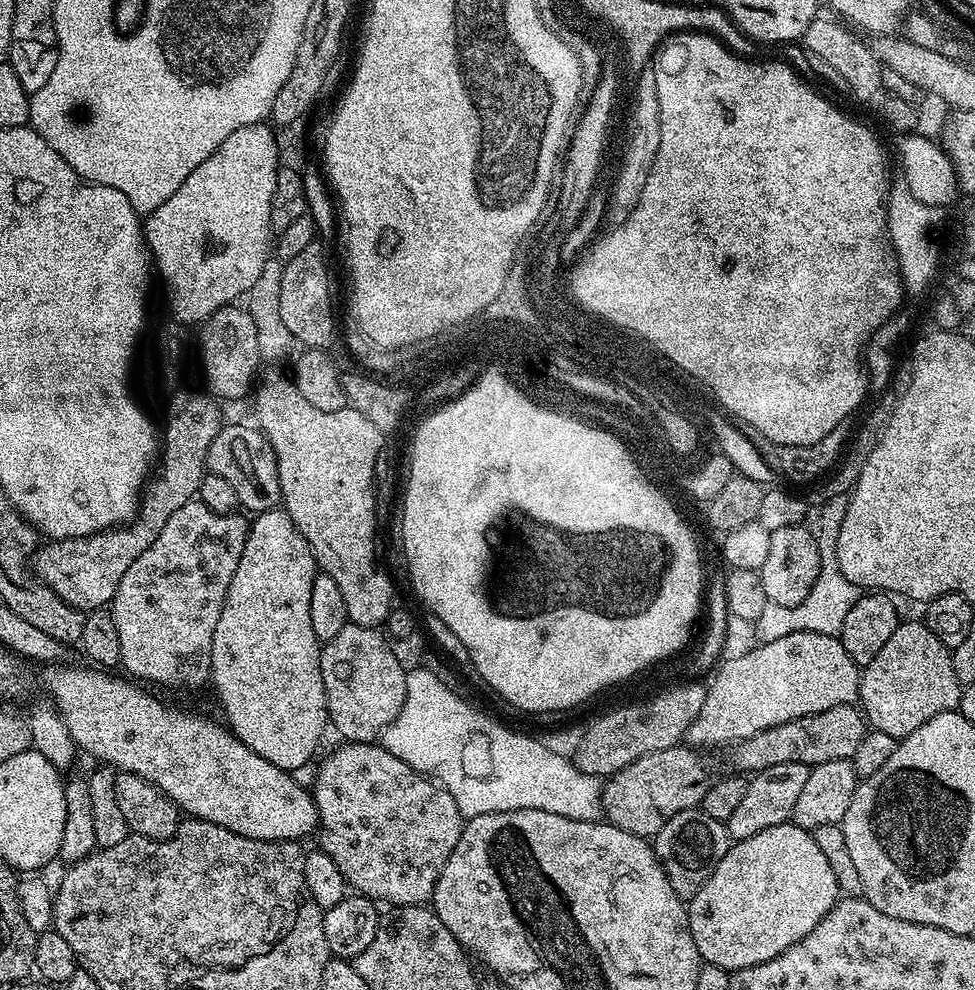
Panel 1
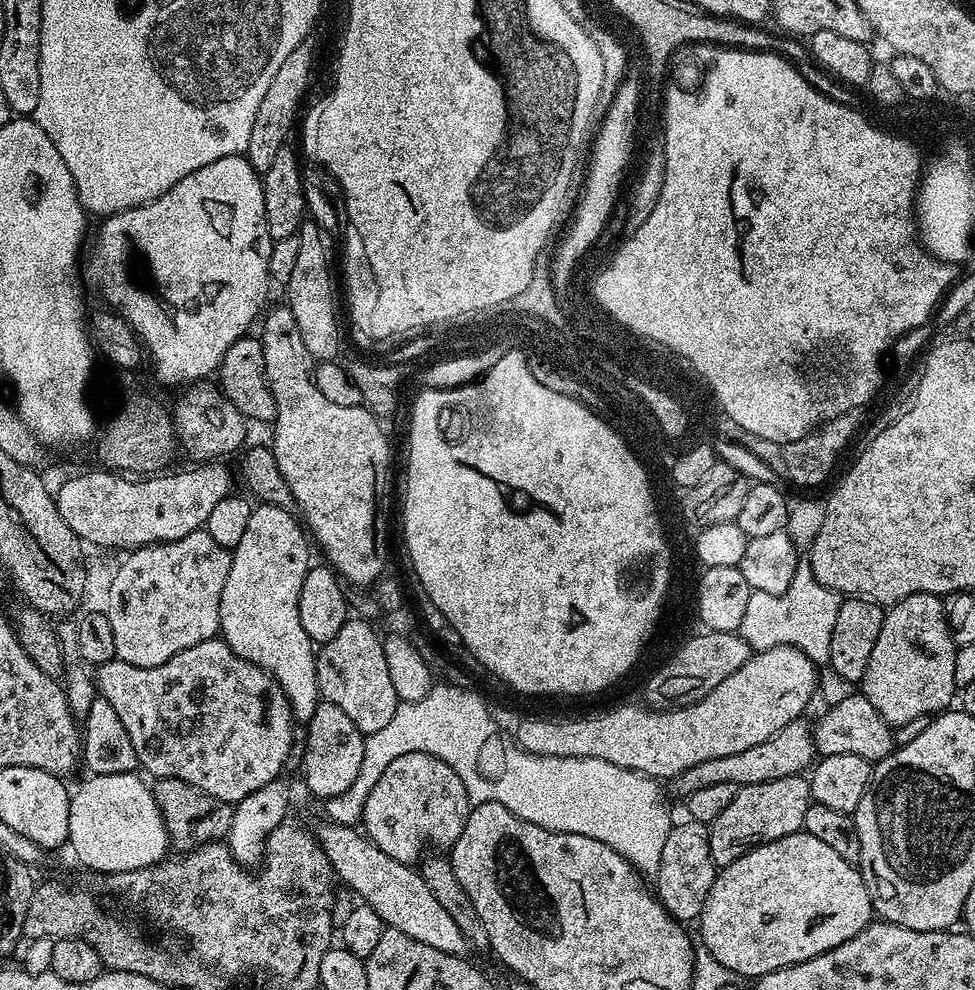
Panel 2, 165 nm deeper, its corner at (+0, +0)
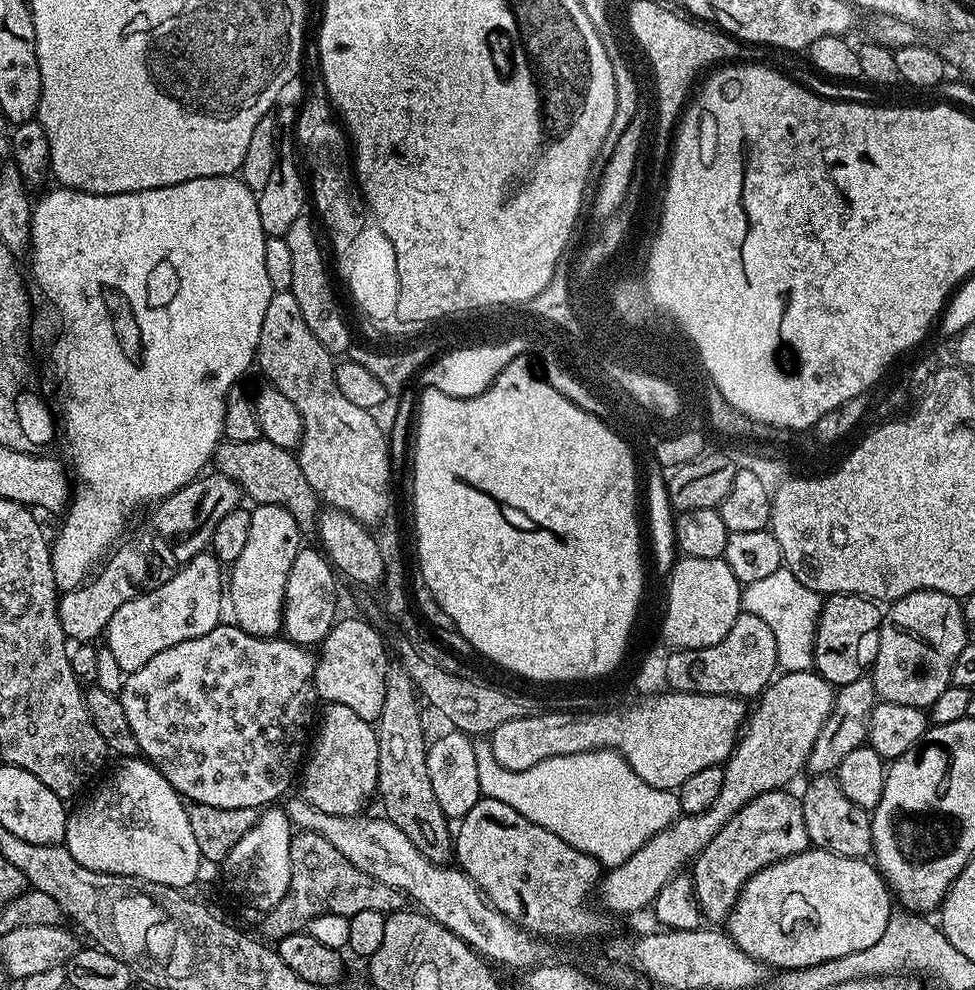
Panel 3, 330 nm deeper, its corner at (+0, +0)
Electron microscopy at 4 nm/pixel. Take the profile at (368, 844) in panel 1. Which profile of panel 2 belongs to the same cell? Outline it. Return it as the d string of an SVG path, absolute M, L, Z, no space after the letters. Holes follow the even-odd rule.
M407 752L394 758L382 770L382 778L374 782L374 790L370 790L362 809L362 831L394 862L416 866L431 844L436 850L452 849L466 826L469 811L466 786L446 762L430 754Z

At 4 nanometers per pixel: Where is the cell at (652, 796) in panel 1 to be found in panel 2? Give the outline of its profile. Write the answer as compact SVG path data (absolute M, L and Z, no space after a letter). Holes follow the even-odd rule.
M804 718L792 720L782 730L778 730L778 734L770 734L766 742L750 746L750 750L726 754L726 758L710 758L710 762L698 762L698 766L690 766L684 769L682 775L675 777L674 784L681 788L681 793L687 794L722 782L734 782L739 787L746 787L786 778L787 775L801 775L817 755L816 743L812 740L812 728L806 721Z

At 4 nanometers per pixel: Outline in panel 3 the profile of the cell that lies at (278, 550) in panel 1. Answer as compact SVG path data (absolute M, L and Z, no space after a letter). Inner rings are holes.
M258 504L250 511L250 531L242 555L230 566L232 577L226 580L226 600L235 623L255 636L275 637L284 623L286 578L294 558L302 547L302 533L294 514L282 506Z

